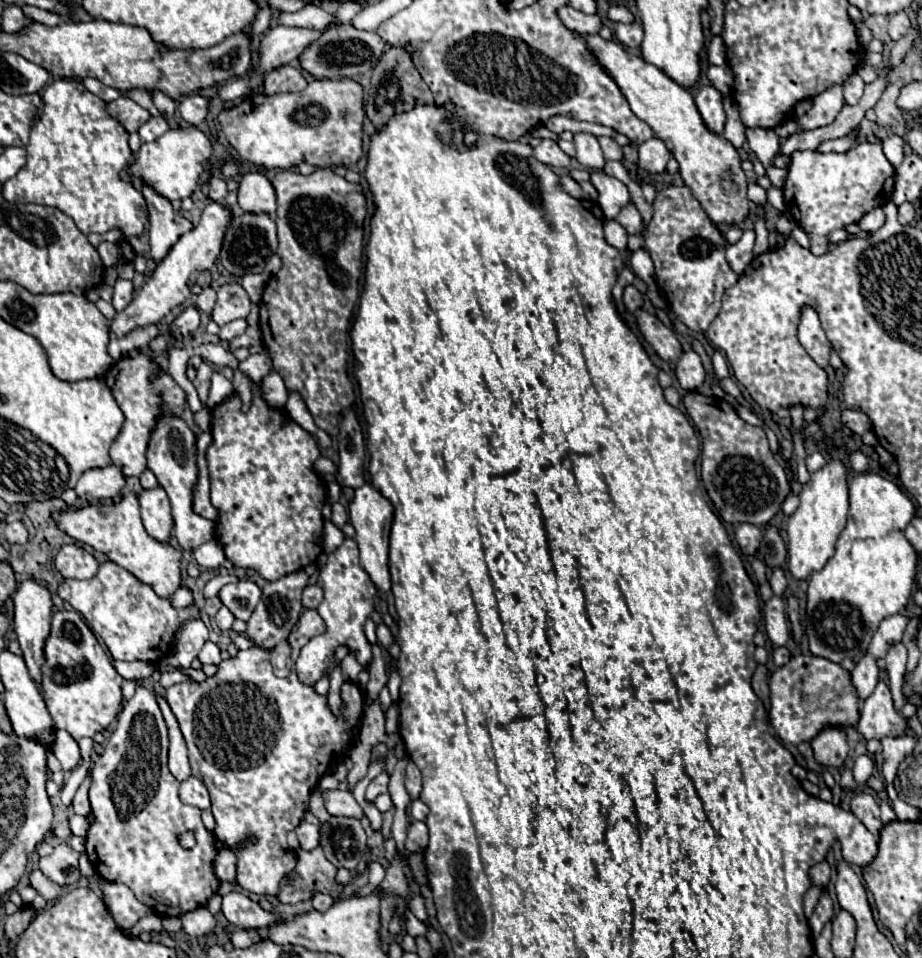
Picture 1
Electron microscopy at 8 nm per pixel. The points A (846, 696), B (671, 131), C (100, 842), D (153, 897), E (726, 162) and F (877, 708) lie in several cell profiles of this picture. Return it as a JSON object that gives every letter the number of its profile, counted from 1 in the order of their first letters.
{"A":1,"B":2,"C":3,"D":3,"E":2,"F":4}

